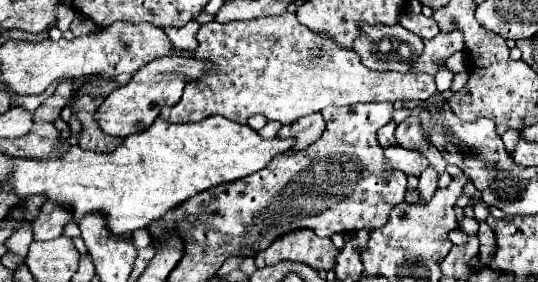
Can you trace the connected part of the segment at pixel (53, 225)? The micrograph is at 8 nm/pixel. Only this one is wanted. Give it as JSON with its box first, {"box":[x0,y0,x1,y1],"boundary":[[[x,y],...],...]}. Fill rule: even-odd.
{"box":[32,200,72,240],"boundary":[[[48,200],[40,208],[40,216],[32,222],[34,238],[36,240],[58,238],[62,236],[64,226],[70,222],[72,222],[72,216],[68,216],[68,208],[64,208],[64,204],[52,204],[52,200]]]}

